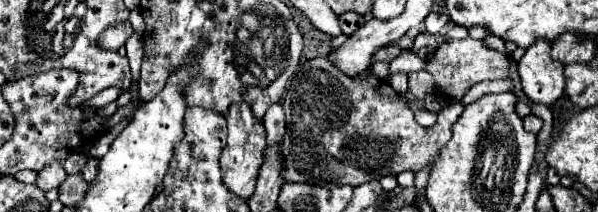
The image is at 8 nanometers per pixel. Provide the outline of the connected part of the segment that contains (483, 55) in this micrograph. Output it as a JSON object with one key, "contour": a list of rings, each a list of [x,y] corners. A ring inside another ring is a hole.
{"contour":[[[445,38],[445,42],[435,50],[433,58],[427,60],[425,70],[433,74],[435,92],[439,96],[459,102],[473,84],[483,82],[483,80],[492,81],[507,78],[509,76],[509,60],[505,58],[505,54],[485,48],[481,40],[473,40],[473,38],[451,40],[451,38]]]}

